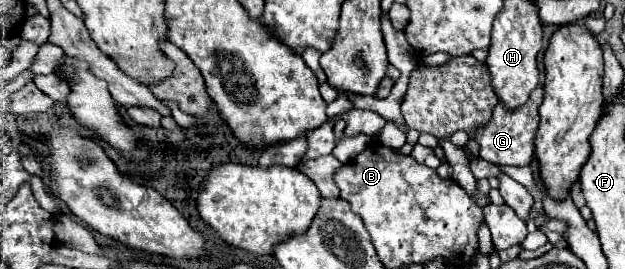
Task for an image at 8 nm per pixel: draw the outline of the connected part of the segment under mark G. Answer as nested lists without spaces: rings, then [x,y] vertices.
[[[537,85],[531,91],[529,101],[519,109],[507,109],[501,103],[497,103],[497,107],[493,109],[491,121],[487,125],[481,125],[473,137],[479,143],[479,157],[497,165],[515,165],[515,167],[529,165],[533,159],[533,139],[539,125],[537,109],[541,101],[543,101],[543,91],[541,91],[541,85]]]

